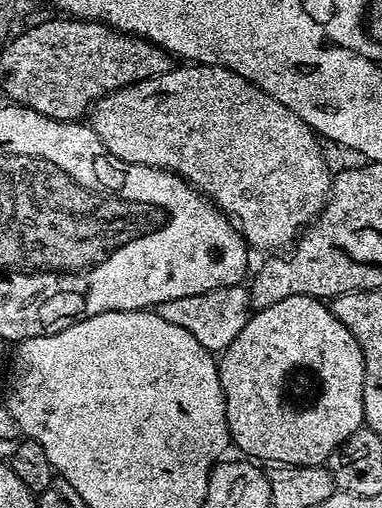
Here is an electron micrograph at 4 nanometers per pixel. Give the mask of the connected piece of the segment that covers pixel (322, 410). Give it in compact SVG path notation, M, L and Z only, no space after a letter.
M290 296L256 310L246 328L219 355L228 433L241 455L260 464L322 466L355 430L364 426L364 357L358 340L321 299Z

